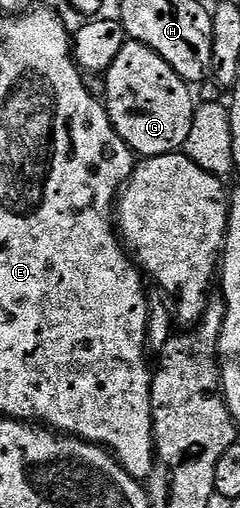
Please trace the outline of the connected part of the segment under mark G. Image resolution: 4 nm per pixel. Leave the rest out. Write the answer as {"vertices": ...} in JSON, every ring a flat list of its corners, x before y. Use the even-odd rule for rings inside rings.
{"vertices":[[128,42,113,66,105,73,105,107,117,134,140,157,164,156,178,152,189,138,197,100,191,97,189,84,147,45]]}

